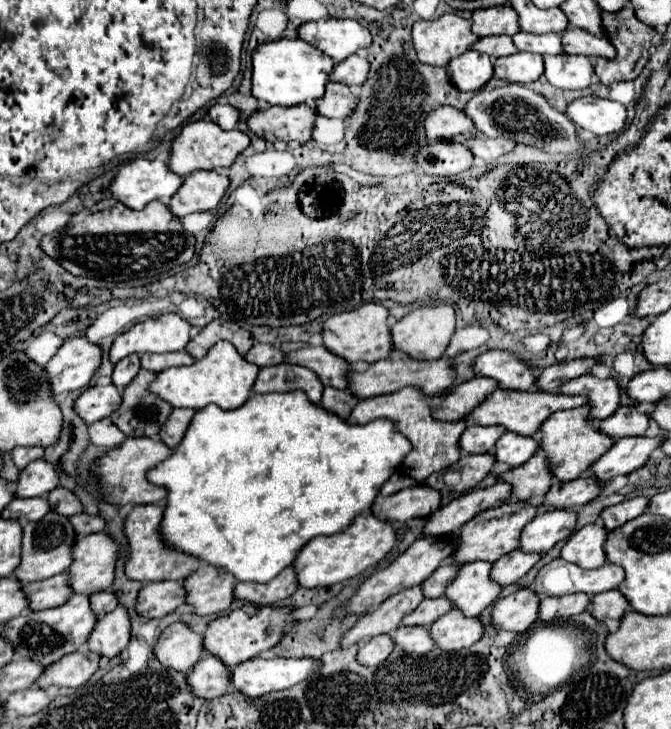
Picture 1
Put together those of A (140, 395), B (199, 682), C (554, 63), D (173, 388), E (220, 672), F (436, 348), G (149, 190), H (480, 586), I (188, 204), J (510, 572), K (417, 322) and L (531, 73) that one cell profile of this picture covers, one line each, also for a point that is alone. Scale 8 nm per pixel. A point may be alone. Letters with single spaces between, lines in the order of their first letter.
A
B E
C
D
F K
G
H
I
J
L

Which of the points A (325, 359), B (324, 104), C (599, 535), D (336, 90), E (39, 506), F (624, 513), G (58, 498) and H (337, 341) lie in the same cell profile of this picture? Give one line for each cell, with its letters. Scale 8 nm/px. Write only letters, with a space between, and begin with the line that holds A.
A
B D
C
E
F
G
H

